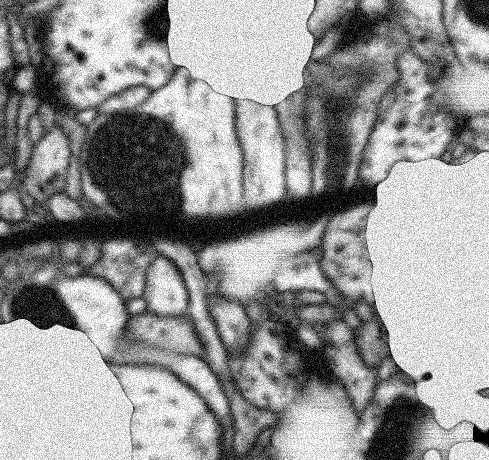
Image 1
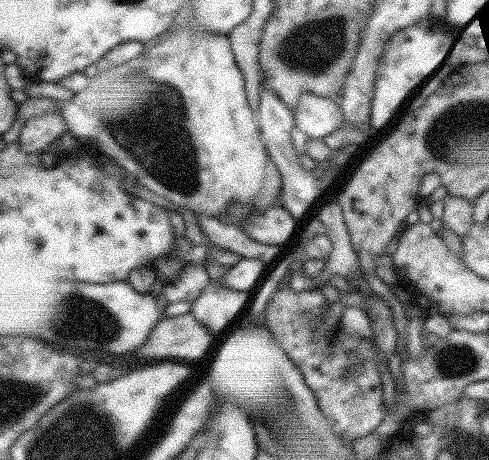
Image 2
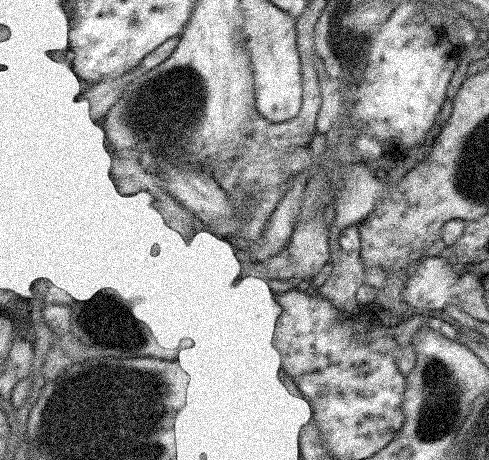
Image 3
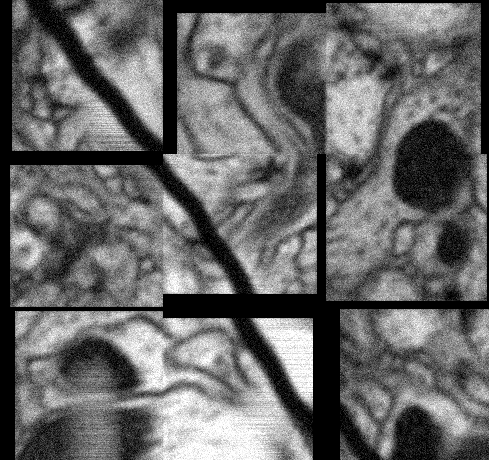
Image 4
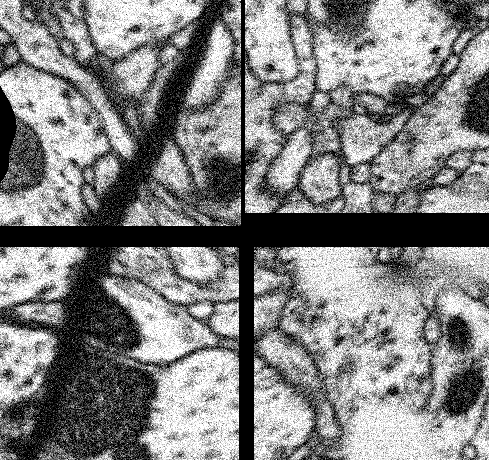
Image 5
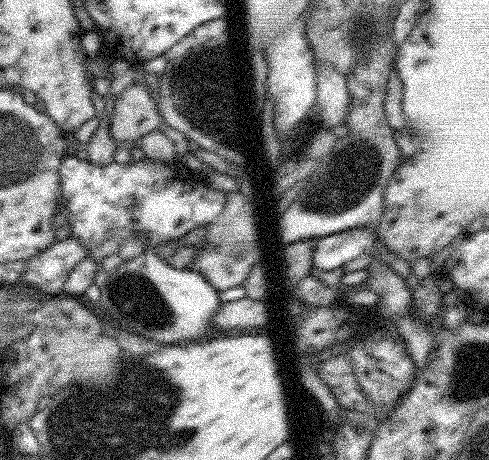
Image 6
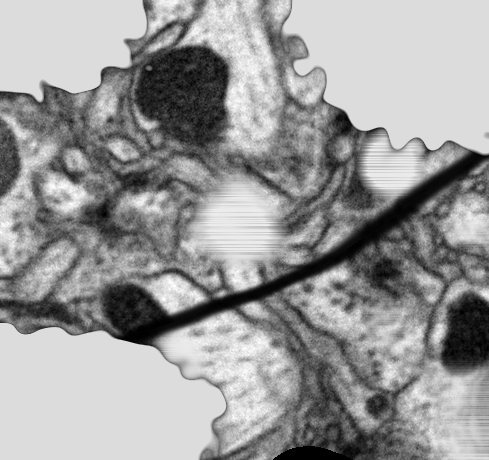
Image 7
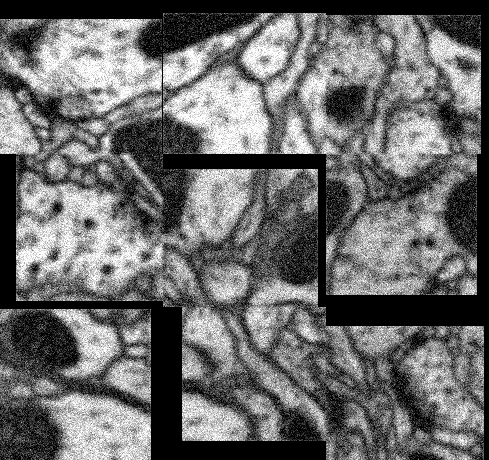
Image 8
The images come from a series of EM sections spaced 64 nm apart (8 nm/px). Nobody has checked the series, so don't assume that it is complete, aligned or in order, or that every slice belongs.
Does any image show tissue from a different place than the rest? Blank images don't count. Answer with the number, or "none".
none

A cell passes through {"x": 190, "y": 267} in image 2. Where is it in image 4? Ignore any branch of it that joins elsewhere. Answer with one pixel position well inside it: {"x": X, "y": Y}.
{"x": 156, "y": 299}

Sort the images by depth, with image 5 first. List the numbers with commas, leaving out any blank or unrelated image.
5, 3, 4, 7, 1, 6, 8, 2

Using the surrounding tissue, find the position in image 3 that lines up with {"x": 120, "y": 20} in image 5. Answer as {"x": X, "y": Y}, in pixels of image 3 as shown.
{"x": 101, "y": 47}

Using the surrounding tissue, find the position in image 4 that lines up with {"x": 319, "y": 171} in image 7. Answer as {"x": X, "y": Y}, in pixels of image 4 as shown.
{"x": 216, "y": 210}

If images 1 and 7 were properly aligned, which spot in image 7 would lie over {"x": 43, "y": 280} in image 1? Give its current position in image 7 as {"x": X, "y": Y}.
{"x": 126, "y": 278}

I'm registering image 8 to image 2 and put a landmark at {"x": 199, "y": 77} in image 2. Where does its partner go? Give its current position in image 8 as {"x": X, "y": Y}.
{"x": 219, "y": 122}

